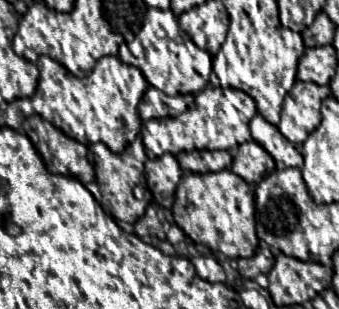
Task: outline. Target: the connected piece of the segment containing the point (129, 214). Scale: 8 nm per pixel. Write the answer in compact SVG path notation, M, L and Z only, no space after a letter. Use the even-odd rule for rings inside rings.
M140 135L127 146L124 154L114 154L100 142L88 144L88 160L96 172L96 184L102 192L102 196L110 204L110 214L114 218L130 222L130 224L136 222L144 214L144 210L152 198L148 192L148 186L146 186L146 178L144 178L144 164L147 160L145 153Z

